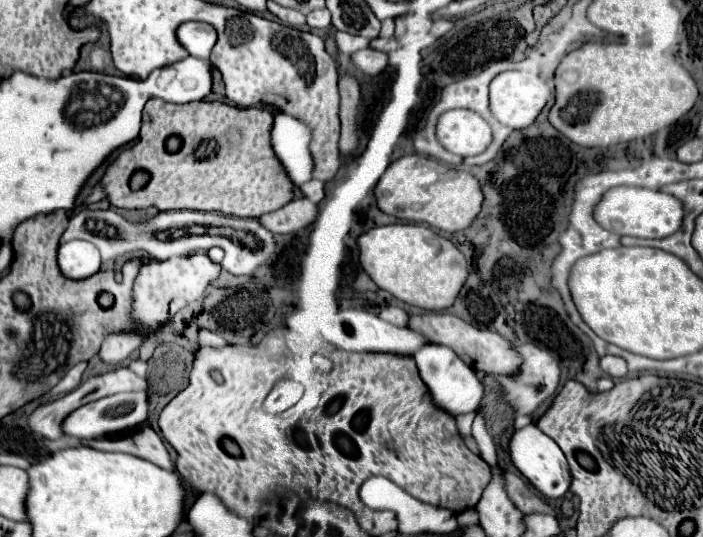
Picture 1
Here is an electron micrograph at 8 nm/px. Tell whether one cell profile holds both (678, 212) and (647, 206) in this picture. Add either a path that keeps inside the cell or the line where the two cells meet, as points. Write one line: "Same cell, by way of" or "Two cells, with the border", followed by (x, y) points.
Same cell, by way of (664, 201)

